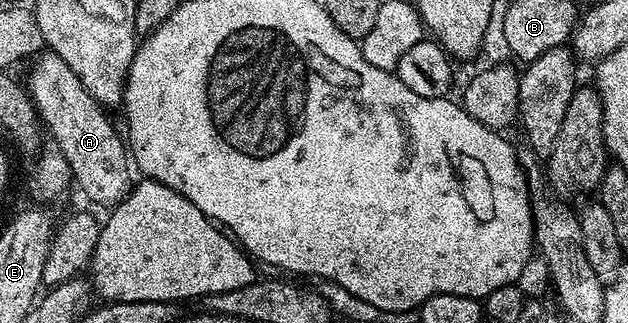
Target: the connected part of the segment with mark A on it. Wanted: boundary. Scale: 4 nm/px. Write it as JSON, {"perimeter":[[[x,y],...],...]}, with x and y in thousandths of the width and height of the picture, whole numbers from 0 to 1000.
{"perimeter":[[[68,161],[54,192],[46,263],[49,313],[67,387],[81,399],[86,449],[108,502],[118,573],[126,573],[127,594],[158,638],[188,638],[212,585],[212,502],[197,418],[183,406],[182,384],[170,368],[172,344],[135,285],[135,260],[129,260],[123,223],[97,173]]]}

